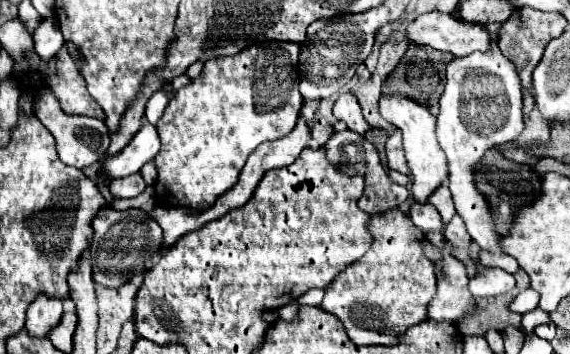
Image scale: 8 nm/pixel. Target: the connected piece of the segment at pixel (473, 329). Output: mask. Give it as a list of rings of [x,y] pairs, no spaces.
[[[518,269],[514,277],[516,287],[512,291],[496,297],[476,297],[474,313],[468,313],[468,317],[464,317],[462,323],[458,323],[462,335],[484,335],[488,329],[502,331],[506,327],[520,327],[522,315],[512,313],[508,305],[522,289],[530,287],[530,279],[524,269]]]

